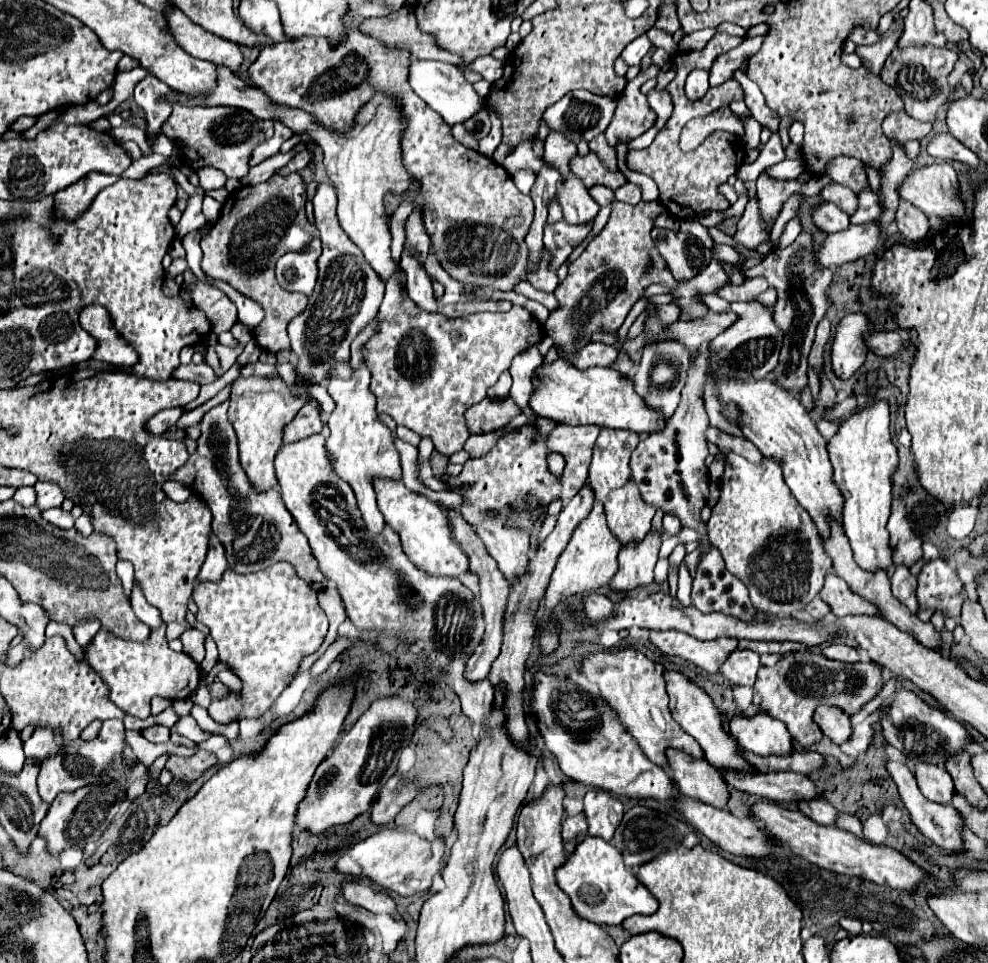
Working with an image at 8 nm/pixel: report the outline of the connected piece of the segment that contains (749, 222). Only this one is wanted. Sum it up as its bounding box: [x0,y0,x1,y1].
[734,198,768,250]

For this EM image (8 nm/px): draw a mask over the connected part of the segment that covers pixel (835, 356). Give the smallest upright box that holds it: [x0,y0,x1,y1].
[830,312,868,380]

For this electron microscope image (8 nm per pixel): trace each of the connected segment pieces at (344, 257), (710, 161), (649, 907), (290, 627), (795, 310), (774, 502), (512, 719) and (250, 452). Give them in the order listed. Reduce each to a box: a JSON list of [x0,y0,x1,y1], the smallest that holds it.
[[288,184,384,384],[626,34,744,218],[556,836,658,926],[192,562,328,724],[745,234,832,390],[706,452,832,618],[488,482,594,744],[228,372,308,490]]

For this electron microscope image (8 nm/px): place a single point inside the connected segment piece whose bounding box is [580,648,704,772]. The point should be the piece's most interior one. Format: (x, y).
(632, 684)

